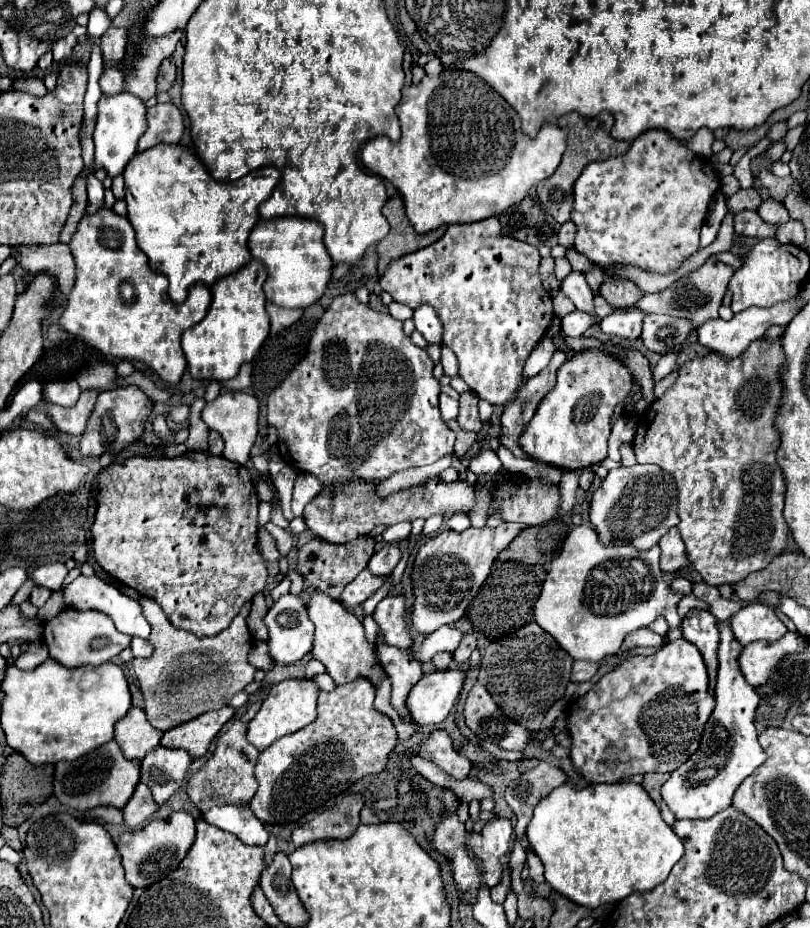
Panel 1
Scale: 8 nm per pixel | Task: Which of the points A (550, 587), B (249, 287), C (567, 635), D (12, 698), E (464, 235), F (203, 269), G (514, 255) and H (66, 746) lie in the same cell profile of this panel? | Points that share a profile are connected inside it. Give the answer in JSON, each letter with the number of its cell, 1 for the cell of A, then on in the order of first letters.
{"A":1,"B":2,"C":1,"D":3,"E":4,"F":5,"G":4,"H":3}

